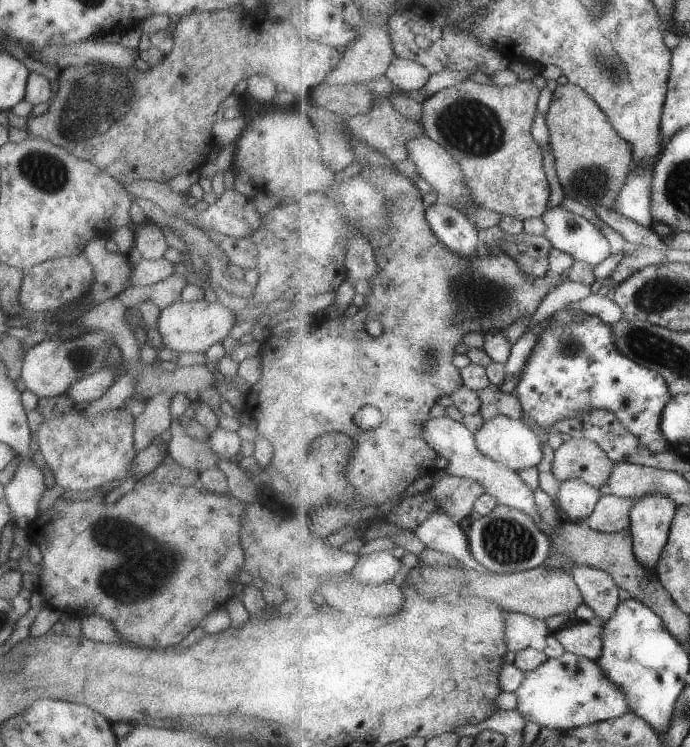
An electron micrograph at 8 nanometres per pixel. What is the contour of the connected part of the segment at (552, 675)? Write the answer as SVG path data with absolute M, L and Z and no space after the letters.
M566 652L557 658L548 658L535 670L526 672L523 682L517 690L516 708L526 721L536 722L542 727L555 730L569 730L581 725L588 725L616 719L630 712L629 700L609 680L596 660Z

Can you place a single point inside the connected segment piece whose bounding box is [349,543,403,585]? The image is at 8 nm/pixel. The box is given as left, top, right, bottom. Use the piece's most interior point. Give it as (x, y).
(380, 566)

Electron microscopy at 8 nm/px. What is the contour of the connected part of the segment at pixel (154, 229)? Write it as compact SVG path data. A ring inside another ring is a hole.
M145 222L131 226L133 231L133 245L141 253L143 259L161 259L163 252L167 250L167 242L158 225L153 222Z

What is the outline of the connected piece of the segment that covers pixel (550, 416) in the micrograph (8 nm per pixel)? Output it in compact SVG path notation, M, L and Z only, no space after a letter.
M564 307L552 321L540 332L530 359L520 376L515 393L521 401L524 414L530 416L536 424L549 434L560 420L580 417L594 409L609 409L631 431L642 440L642 445L652 453L664 453L673 450L668 438L662 431L664 410L672 399L666 378L640 365L625 356L616 343L616 334L610 323L597 315L588 315L584 310Z

